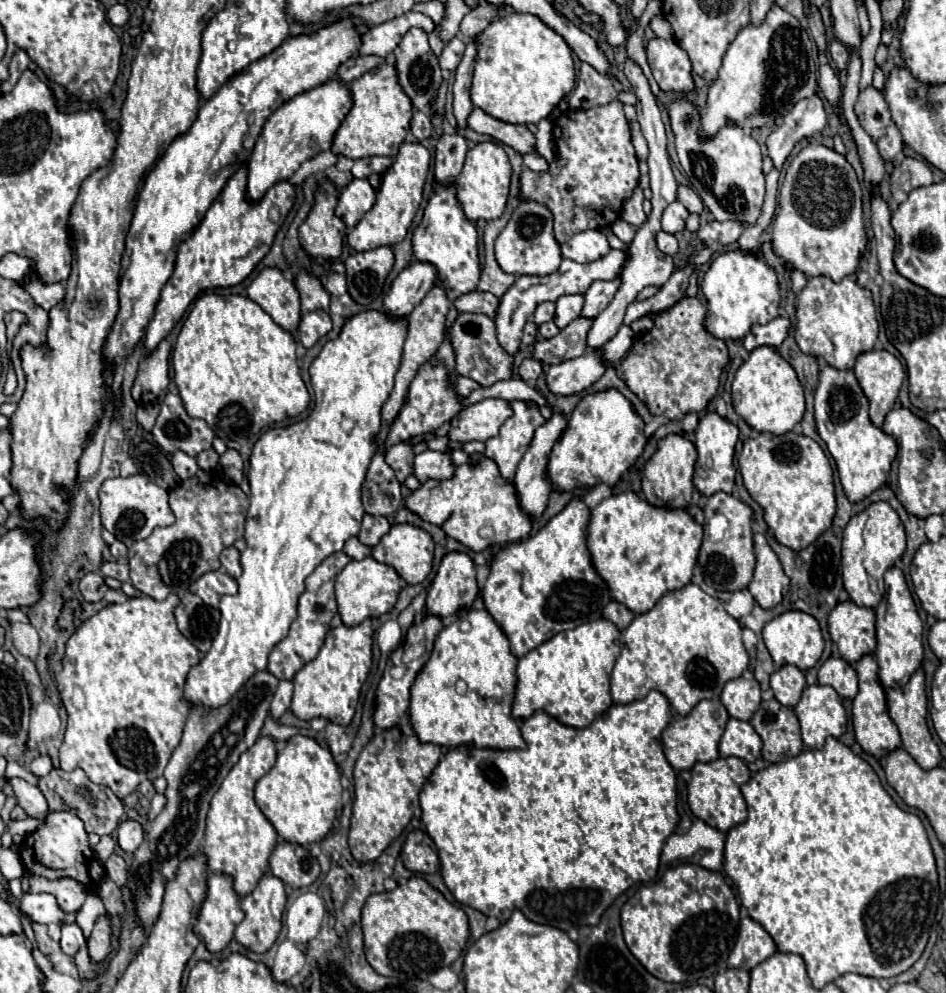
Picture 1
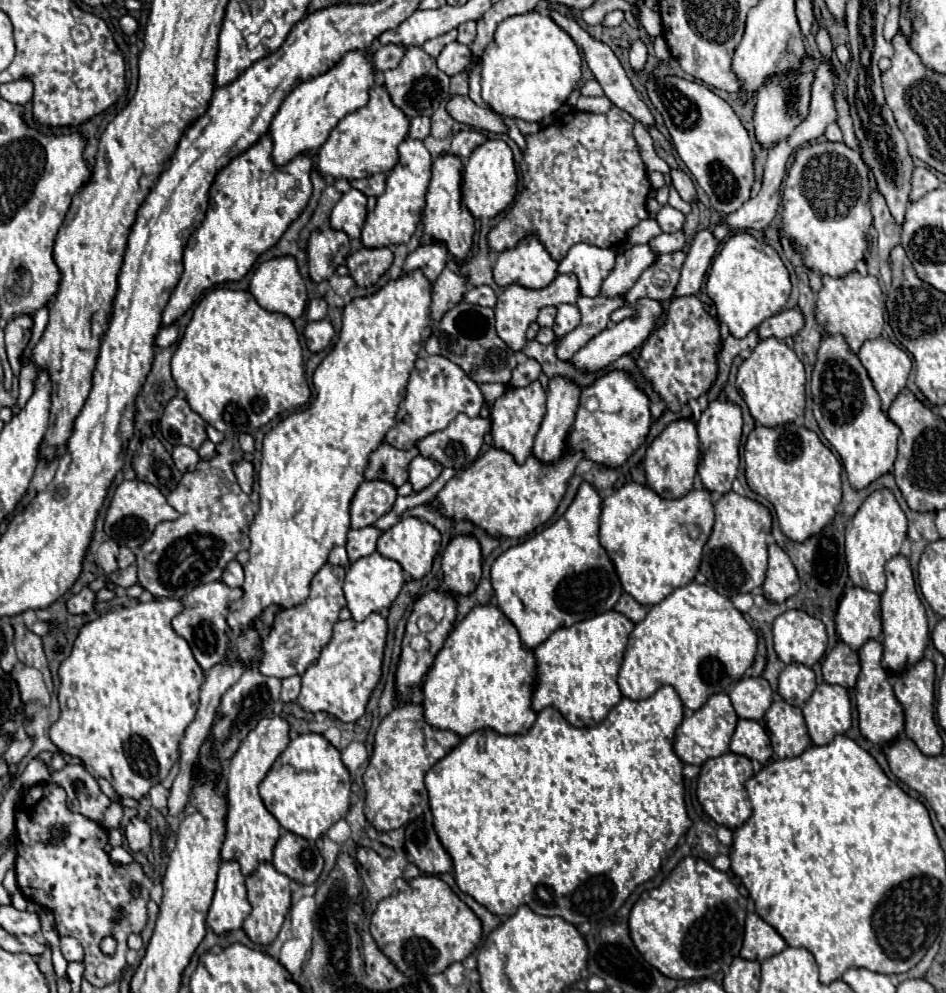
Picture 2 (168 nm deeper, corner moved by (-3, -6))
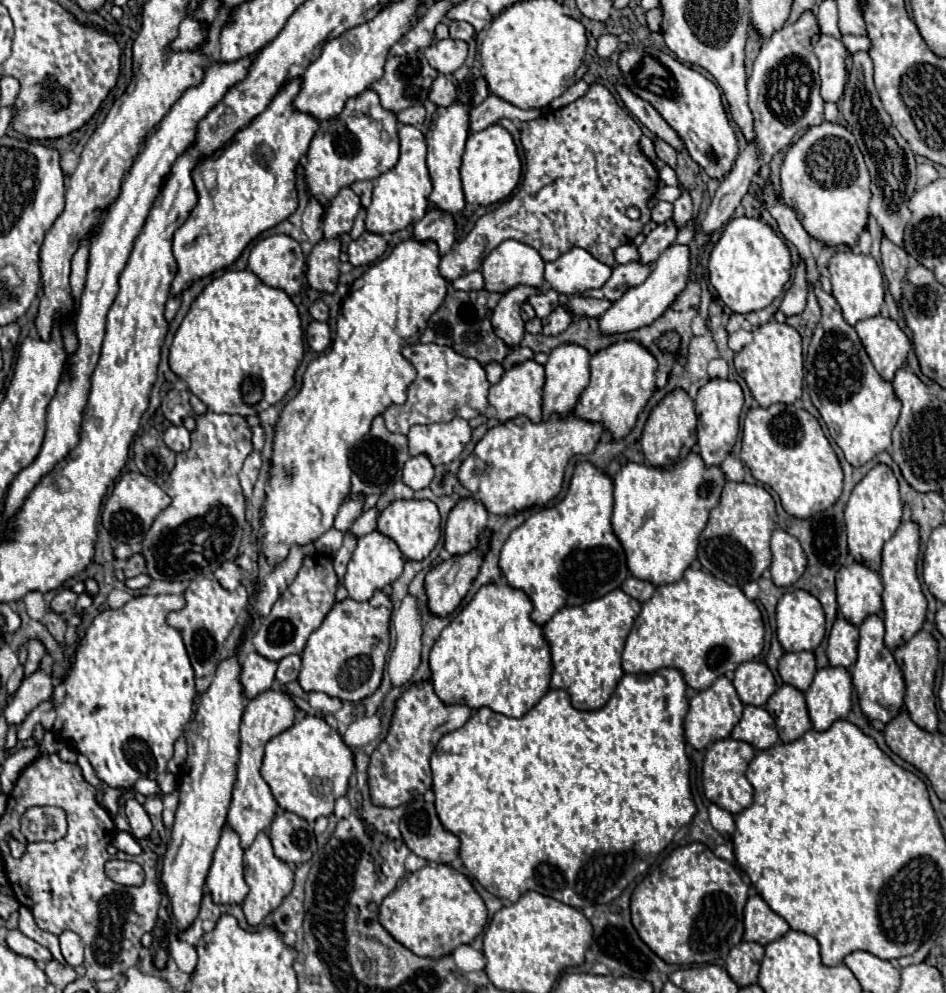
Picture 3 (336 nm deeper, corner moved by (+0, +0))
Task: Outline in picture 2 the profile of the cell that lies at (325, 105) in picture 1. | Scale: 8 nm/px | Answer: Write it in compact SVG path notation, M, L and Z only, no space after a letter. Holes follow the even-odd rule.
M348 51L342 55L342 59L328 69L326 73L300 83L282 103L278 115L274 117L270 125L270 135L274 141L274 163L286 165L290 159L294 159L300 153L316 155L318 147L328 139L330 131L338 125L338 121L352 113L354 109L360 109L368 103L368 89L376 81L376 71L370 63L370 51Z

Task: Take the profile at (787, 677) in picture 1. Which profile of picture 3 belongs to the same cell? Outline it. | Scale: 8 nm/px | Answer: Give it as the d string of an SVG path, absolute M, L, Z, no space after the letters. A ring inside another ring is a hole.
M801 651L801 653L785 653L779 659L779 675L783 679L783 683L799 689L799 691L807 691L809 685L813 683L815 677L815 657L809 651Z

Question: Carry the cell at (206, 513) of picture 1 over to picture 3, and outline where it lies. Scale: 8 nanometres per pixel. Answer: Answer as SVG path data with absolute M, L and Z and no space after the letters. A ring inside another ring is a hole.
M207 413L197 419L197 429L191 433L191 449L177 455L177 465L163 483L163 491L171 497L171 505L157 515L143 539L143 557L147 575L161 581L191 581L195 577L211 575L223 561L235 559L245 527L245 499L237 479L245 457L253 451L251 429L241 415Z

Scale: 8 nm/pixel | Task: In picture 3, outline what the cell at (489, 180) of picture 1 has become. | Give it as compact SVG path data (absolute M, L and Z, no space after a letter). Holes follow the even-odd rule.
M491 125L485 131L471 133L467 139L467 147L461 163L461 179L467 203L477 205L493 205L511 195L521 177L521 161L517 155L517 147L513 137L501 125Z

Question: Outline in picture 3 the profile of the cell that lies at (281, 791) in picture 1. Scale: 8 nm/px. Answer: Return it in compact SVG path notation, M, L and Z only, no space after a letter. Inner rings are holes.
M307 715L267 743L261 775L281 809L299 813L305 821L315 823L317 817L329 817L335 801L347 795L353 767L353 753L341 735L329 727L323 717Z

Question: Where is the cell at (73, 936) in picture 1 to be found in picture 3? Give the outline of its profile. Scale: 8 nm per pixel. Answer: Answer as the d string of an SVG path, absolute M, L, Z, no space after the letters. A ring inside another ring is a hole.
M65 931L59 935L59 941L61 941L61 953L63 953L65 961L71 967L81 965L83 963L83 943L81 943L79 935L73 931Z

